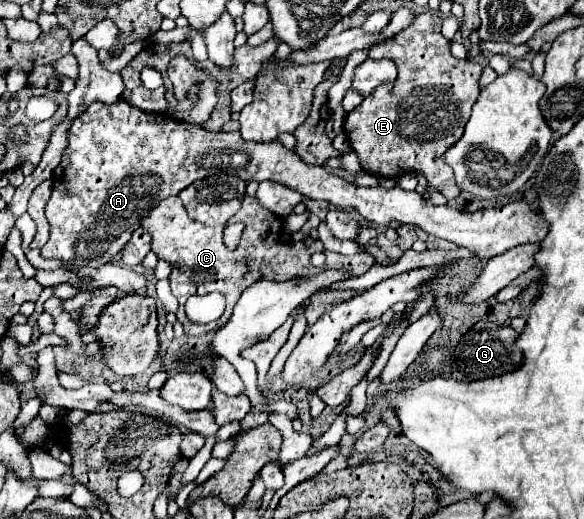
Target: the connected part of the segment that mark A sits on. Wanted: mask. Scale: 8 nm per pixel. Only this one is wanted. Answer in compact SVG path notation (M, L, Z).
M117 100L115 104L95 102L85 112L81 112L73 122L71 130L67 130L67 148L61 156L59 168L53 172L53 194L45 206L45 216L51 226L51 238L41 248L43 258L61 260L65 266L71 268L99 268L111 262L119 250L129 242L135 228L141 226L143 216L155 208L155 204L163 202L167 196L179 194L183 188L193 184L195 180L203 180L205 176L213 176L219 172L227 172L231 176L239 176L245 182L255 180L273 180L285 184L309 198L325 200L333 206L351 206L357 208L359 214L379 226L387 226L391 220L401 224L415 224L421 226L425 232L455 242L473 250L481 260L489 260L507 252L513 246L537 242L547 234L547 224L539 216L537 210L531 210L525 202L509 202L501 208L491 208L485 212L461 212L451 206L433 206L429 198L403 190L399 186L385 190L381 186L375 188L359 188L335 174L331 174L323 166L309 166L295 156L295 152L287 150L281 142L273 140L269 144L251 144L243 142L239 132L209 132L197 124L173 120L169 114L151 114L143 112L125 100Z

